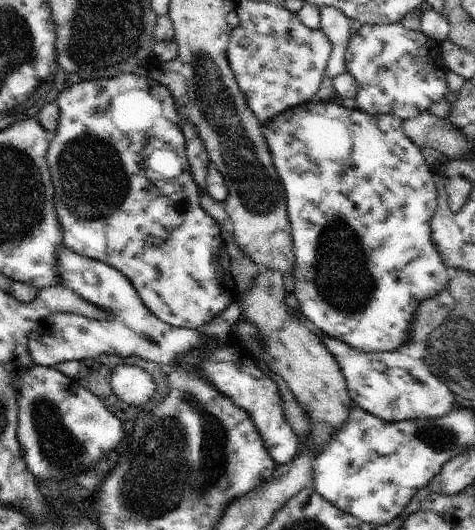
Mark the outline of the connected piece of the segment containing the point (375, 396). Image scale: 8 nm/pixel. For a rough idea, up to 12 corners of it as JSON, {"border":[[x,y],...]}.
{"border":[[317,331],[353,406],[388,422],[459,406],[423,360]]}

